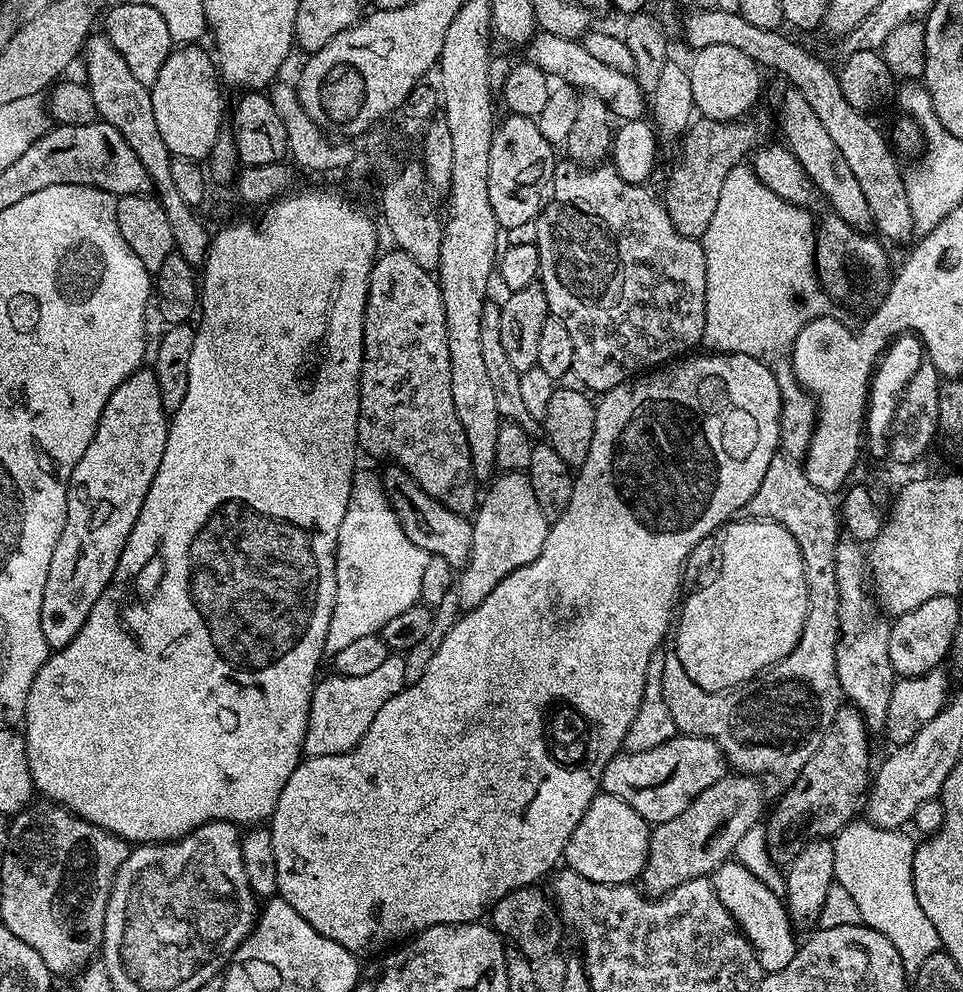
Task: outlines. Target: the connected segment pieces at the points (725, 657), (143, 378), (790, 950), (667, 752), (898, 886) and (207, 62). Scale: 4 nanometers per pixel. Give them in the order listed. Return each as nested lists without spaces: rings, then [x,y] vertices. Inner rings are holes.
[[[736,518],[724,525],[722,535],[720,569],[709,584],[683,597],[674,635],[678,662],[682,662],[682,670],[690,674],[690,682],[698,682],[707,692],[725,693],[748,680],[755,680],[765,668],[771,668],[795,653],[808,613],[808,591],[798,542],[777,520]]]
[[[140,367],[108,396],[106,410],[102,410],[102,418],[98,418],[98,430],[94,430],[86,454],[78,458],[78,466],[74,466],[74,474],[70,474],[66,526],[62,526],[62,534],[50,557],[50,571],[46,574],[46,591],[42,593],[42,634],[46,634],[49,649],[64,648],[74,642],[74,634],[86,626],[94,602],[98,602],[112,581],[130,530],[134,530],[134,522],[138,522],[138,510],[142,510],[142,502],[146,502],[146,490],[150,490],[150,482],[154,482],[154,474],[158,474],[158,462],[162,462],[162,454],[166,454],[169,423],[170,416],[162,406],[162,394],[158,394],[158,380],[151,367]]]
[[[725,862],[710,877],[714,890],[726,906],[729,914],[736,919],[744,937],[752,943],[758,962],[765,973],[782,970],[790,963],[798,947],[798,939],[792,931],[794,925],[788,916],[785,901],[774,890],[767,888],[755,874],[738,862]]]
[[[677,734],[653,748],[621,750],[611,759],[604,773],[599,773],[599,787],[607,795],[622,798],[652,826],[678,818],[702,790],[714,786],[726,774],[724,752],[708,736]]]
[[[862,818],[853,819],[840,832],[833,837],[834,844],[834,874],[835,881],[840,883],[849,891],[860,910],[861,923],[867,928],[880,932],[898,950],[902,958],[905,972],[914,974],[921,968],[922,962],[930,954],[941,949],[938,932],[934,924],[923,913],[918,905],[917,894],[914,892],[913,884],[913,854],[915,852],[915,839],[911,839],[901,829],[890,829],[878,827]]]
[[[200,46],[173,47],[166,62],[162,62],[162,70],[158,70],[156,83],[151,85],[154,118],[166,142],[166,150],[170,150],[173,157],[207,161],[212,155],[214,142],[222,135],[220,123],[226,120],[224,100],[220,97],[222,80],[213,57],[209,56]]]

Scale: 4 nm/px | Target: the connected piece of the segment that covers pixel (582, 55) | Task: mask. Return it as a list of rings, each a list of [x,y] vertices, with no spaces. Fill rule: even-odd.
[[[537,31],[528,41],[526,51],[527,63],[538,66],[543,72],[548,73],[549,77],[571,85],[573,89],[581,90],[589,96],[602,98],[602,102],[606,102],[617,121],[638,120],[645,115],[646,94],[638,86],[635,76],[627,76],[619,70],[613,70],[611,66],[605,66],[599,58],[590,54],[590,50],[586,50],[586,46],[580,40],[558,38],[558,34]]]

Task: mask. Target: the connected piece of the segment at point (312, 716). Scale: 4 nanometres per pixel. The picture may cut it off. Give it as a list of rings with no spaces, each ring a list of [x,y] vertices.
[[[390,654],[386,661],[371,673],[331,675],[324,680],[319,679],[313,687],[311,710],[308,712],[304,735],[304,753],[307,757],[329,757],[331,754],[349,752],[365,736],[378,710],[407,683],[405,660],[400,654]]]

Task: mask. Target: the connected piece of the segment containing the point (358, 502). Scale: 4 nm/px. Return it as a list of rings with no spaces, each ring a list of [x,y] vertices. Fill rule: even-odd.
[[[357,471],[352,477],[350,502],[346,506],[346,516],[342,518],[338,530],[336,550],[336,579],[334,581],[333,613],[373,612],[379,618],[387,618],[402,610],[410,610],[420,598],[422,573],[429,554],[424,548],[414,546],[406,538],[388,496],[384,493],[381,477],[372,472]]]

